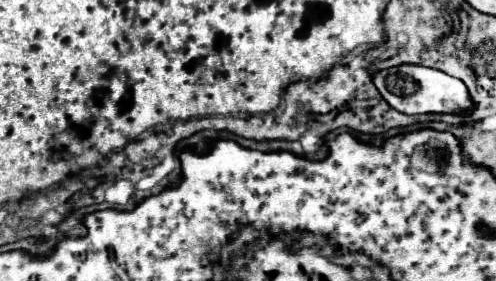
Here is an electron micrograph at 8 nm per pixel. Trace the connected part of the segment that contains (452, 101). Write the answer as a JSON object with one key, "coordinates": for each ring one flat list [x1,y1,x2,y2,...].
{"coordinates":[[400,65,384,69,374,75,374,85,378,87,380,95,388,101,390,107,406,115,428,115,428,113,466,115,476,109,476,103,470,97,468,87,460,79,422,65]]}

